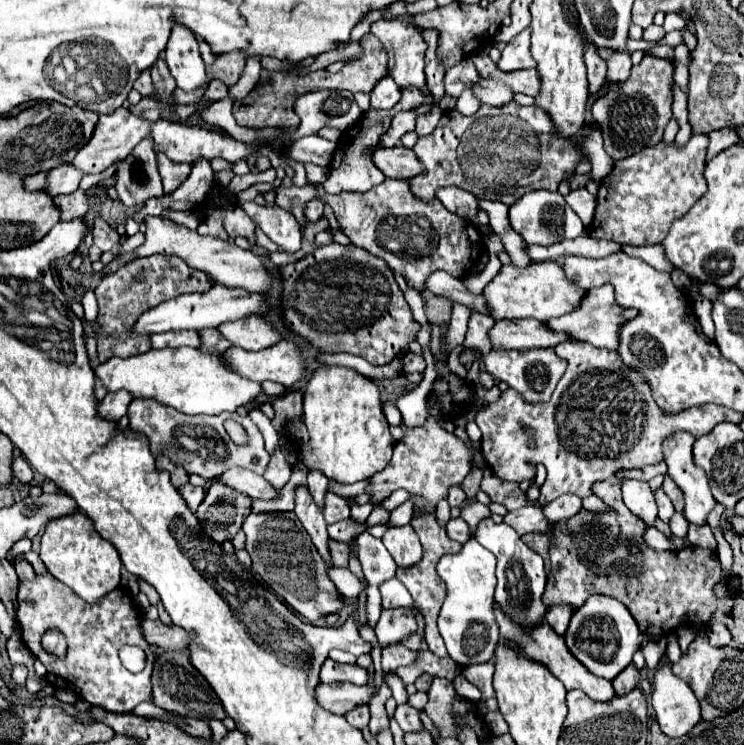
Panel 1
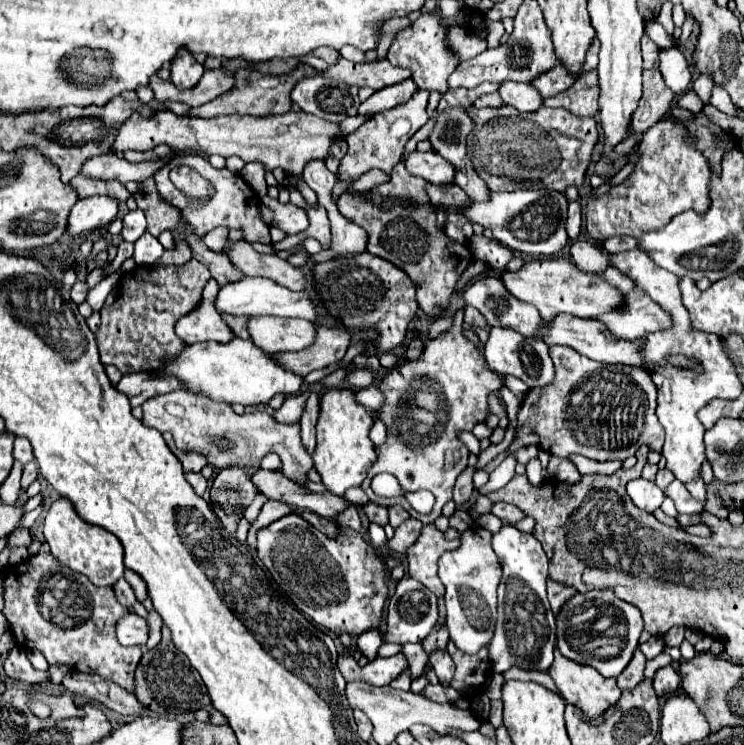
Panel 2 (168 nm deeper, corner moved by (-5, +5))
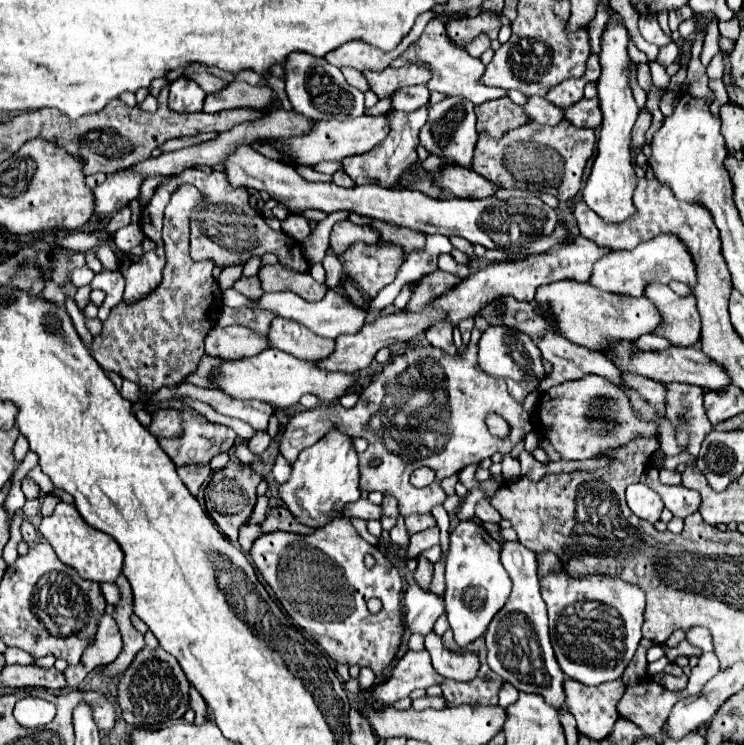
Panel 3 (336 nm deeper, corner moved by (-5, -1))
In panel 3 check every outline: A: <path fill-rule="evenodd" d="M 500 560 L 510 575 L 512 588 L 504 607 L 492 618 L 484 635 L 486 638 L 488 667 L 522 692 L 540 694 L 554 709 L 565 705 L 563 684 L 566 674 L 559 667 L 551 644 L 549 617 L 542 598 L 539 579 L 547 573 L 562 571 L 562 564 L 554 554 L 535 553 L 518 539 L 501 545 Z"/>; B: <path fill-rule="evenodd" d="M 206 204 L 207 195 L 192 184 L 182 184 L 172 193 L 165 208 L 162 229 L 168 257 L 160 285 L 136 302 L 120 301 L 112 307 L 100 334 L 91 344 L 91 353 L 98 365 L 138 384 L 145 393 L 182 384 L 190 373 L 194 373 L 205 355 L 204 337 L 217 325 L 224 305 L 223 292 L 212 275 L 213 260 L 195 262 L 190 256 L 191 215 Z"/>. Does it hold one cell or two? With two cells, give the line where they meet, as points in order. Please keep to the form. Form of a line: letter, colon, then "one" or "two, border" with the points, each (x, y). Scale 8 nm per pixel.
A: two, border (535, 553), (534, 557), (537, 560), (538, 570), (537, 576), (539, 578)
B: one

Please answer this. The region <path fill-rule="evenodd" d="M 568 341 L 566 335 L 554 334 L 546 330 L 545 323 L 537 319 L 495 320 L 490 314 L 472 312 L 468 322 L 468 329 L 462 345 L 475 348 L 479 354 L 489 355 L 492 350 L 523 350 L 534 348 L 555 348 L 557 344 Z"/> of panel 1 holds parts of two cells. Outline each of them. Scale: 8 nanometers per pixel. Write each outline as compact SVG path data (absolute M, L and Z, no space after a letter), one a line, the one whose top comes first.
M472 312L468 322L468 329L462 345L468 348L475 348L479 354L489 355L492 346L489 340L488 331L493 327L495 318L490 314Z
M513 319L513 320L496 320L493 327L488 331L489 340L492 350L523 350L534 348L555 348L557 344L568 341L566 335L554 334L546 330L545 323L537 319Z

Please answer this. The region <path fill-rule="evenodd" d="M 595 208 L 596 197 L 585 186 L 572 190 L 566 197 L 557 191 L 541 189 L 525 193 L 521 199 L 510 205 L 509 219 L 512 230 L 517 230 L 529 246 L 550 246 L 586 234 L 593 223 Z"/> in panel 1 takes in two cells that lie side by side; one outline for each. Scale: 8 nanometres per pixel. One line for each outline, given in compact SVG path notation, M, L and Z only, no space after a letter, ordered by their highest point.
M581 186L566 195L565 201L579 215L583 226L588 229L594 220L596 197L589 193L585 186Z
M541 189L525 193L521 199L509 206L509 219L512 230L517 230L529 246L550 246L587 233L579 215L557 191Z

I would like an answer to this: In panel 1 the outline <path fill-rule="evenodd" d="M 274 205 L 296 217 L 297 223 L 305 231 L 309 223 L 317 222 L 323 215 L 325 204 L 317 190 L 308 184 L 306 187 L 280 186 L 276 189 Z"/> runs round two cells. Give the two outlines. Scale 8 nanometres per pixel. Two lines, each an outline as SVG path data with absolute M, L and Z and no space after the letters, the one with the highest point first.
M292 184L289 187L280 186L276 189L276 192L274 205L288 211L288 213L292 213L302 228L302 232L305 231L305 227L311 223L305 216L305 206L313 198L320 198L317 190L310 184L306 187L297 187Z
M313 198L305 206L305 216L308 221L317 222L323 215L325 204L322 198Z

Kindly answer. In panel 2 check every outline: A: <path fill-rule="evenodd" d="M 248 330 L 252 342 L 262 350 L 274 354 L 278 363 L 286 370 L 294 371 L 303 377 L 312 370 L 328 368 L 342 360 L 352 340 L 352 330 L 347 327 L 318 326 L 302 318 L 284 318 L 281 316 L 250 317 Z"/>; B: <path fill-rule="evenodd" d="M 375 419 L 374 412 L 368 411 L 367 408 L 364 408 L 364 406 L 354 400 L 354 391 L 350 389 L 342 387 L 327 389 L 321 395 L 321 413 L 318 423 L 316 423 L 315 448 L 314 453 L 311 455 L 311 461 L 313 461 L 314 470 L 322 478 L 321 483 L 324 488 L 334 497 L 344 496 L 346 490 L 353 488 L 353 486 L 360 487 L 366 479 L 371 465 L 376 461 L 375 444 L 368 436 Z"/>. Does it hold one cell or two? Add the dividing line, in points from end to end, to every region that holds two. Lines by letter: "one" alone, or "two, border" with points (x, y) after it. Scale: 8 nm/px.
A: two, border (317, 327), (316, 339), (312, 345), (295, 351), (278, 352), (275, 355)
B: one

